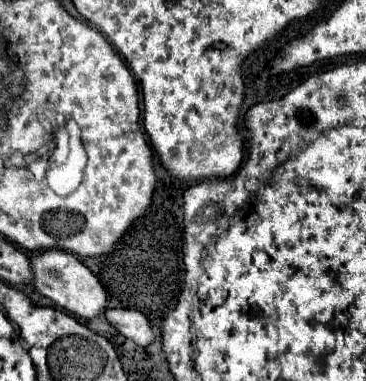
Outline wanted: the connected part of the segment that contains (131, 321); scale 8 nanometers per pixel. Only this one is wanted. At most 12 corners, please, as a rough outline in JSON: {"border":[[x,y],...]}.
{"border":[[107,309],[105,317],[139,347],[155,341],[137,309]]}

